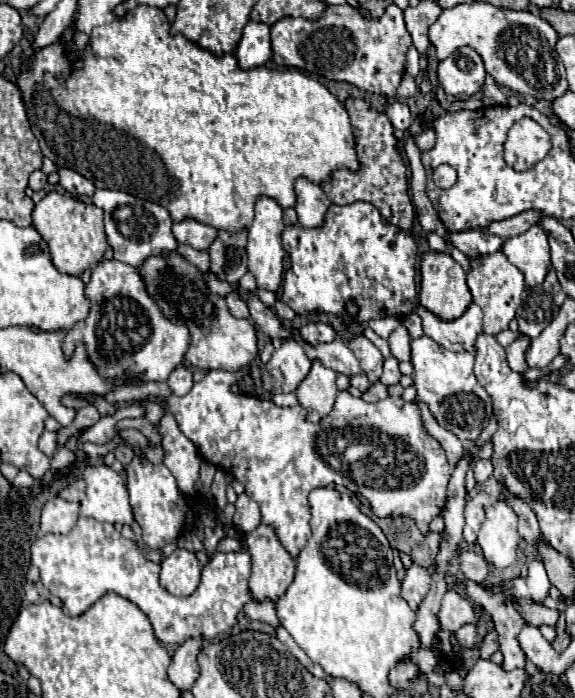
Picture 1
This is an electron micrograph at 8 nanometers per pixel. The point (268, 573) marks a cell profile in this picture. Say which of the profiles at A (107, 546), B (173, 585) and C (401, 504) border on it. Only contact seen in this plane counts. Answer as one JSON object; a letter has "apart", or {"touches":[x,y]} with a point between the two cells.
{"A":{"touches":[250,571]},"B":"apart","C":{"touches":[279,540]}}

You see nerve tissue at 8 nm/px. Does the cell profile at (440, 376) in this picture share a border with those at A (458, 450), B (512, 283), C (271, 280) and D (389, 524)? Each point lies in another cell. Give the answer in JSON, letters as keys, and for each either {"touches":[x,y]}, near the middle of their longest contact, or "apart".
{"A":{"touches":[440,424]},"B":"apart","C":"apart","D":"apart"}

